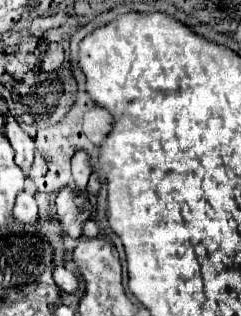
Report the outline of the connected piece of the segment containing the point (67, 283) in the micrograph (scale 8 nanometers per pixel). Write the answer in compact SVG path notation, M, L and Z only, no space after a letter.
M63 266L55 268L55 282L57 282L57 286L61 286L61 290L67 292L67 294L75 294L75 292L79 290L79 276L77 276L75 272L63 268Z

